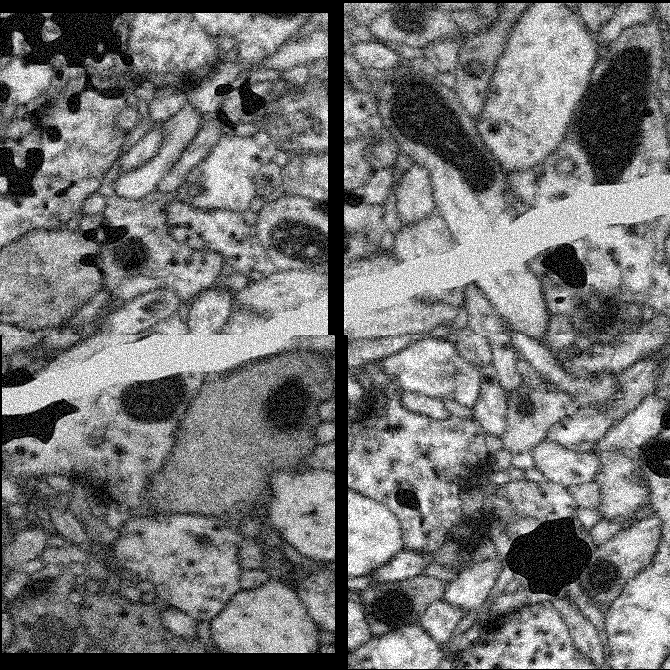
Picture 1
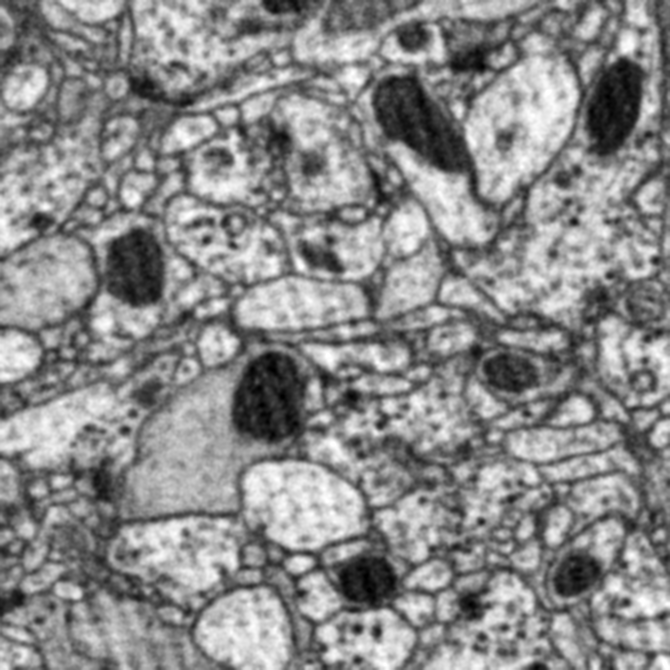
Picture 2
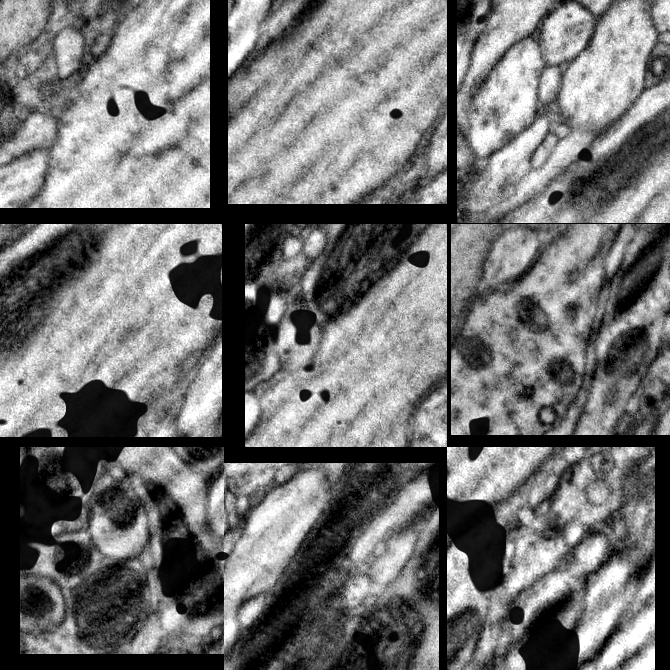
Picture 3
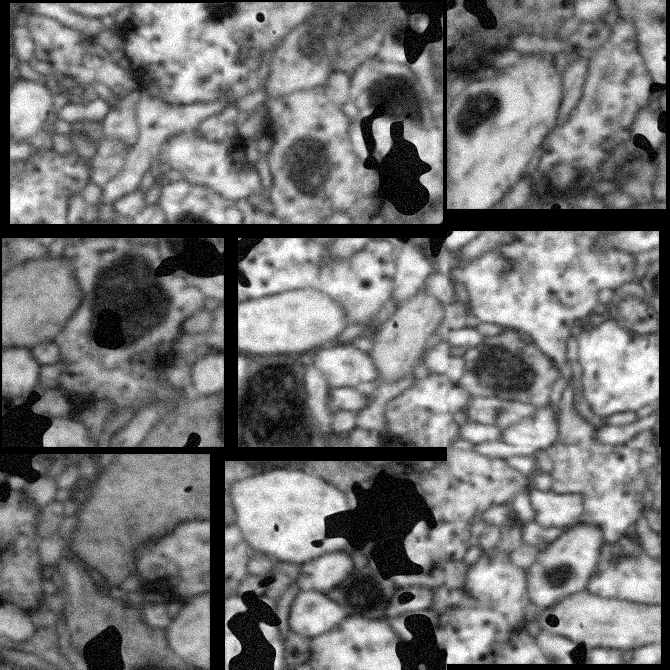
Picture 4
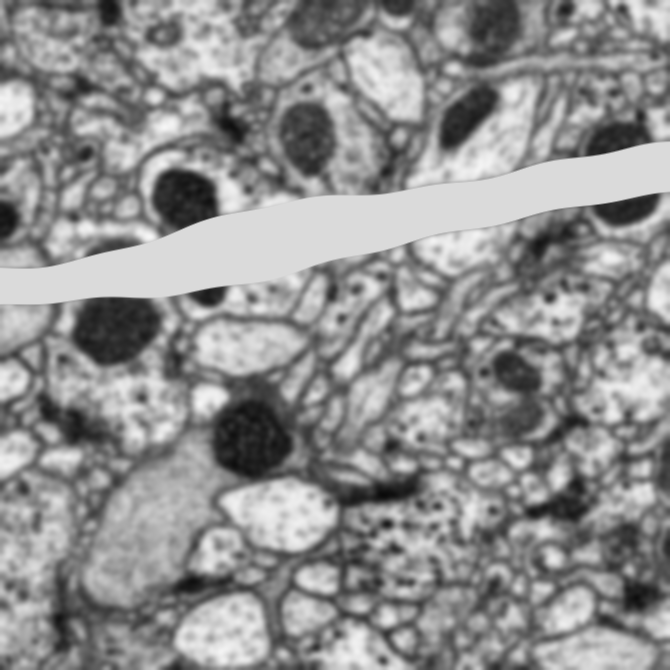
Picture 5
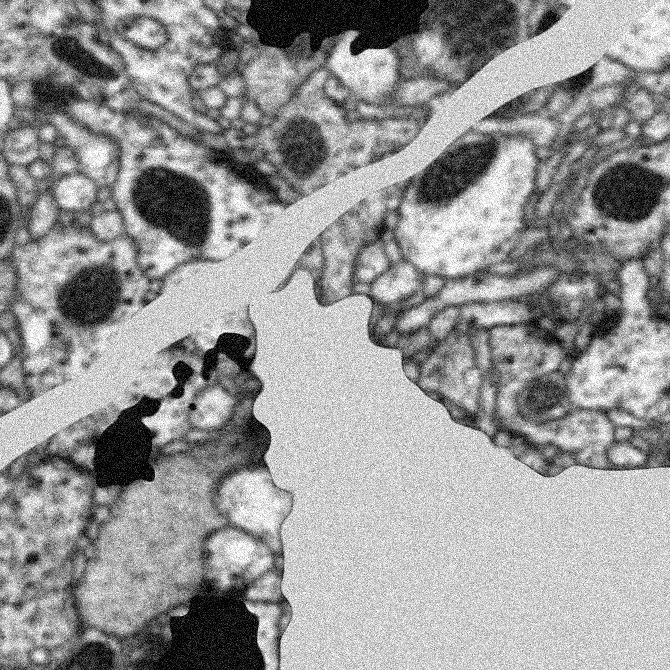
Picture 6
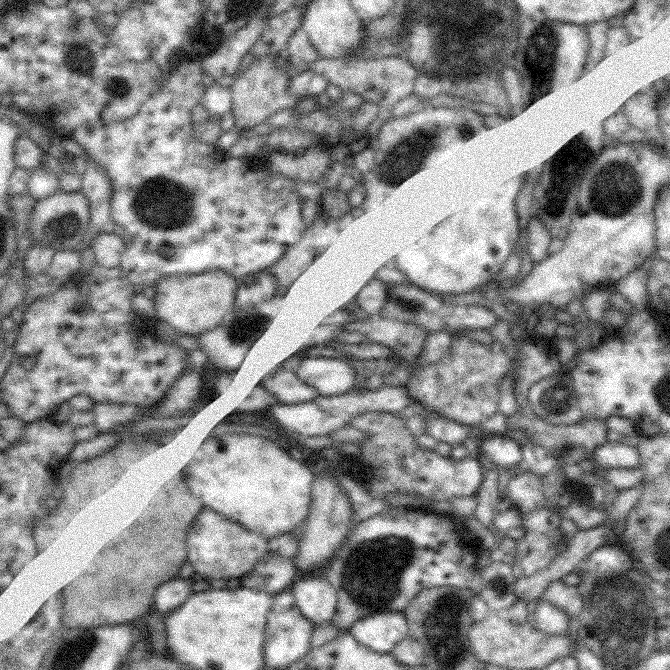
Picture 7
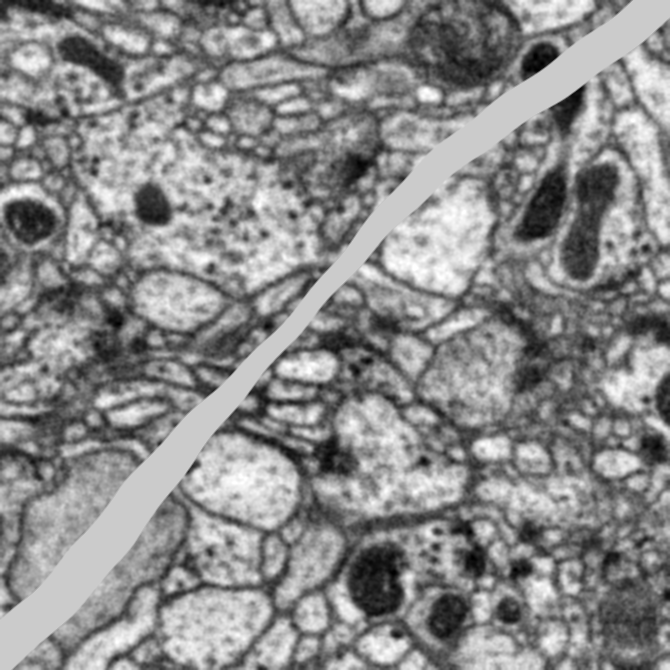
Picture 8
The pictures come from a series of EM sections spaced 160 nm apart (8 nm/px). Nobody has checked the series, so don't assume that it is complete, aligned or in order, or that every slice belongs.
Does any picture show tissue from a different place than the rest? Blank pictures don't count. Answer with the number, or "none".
3

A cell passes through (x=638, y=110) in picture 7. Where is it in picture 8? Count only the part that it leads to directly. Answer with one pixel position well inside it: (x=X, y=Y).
(x=617, y=82)

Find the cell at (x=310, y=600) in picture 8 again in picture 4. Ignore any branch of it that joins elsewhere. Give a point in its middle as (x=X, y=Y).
(x=323, y=574)

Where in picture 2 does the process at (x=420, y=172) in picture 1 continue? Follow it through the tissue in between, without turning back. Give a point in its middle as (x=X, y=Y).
(x=408, y=229)

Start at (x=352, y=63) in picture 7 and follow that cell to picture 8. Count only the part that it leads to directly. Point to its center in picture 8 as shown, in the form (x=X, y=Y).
(x=271, y=70)

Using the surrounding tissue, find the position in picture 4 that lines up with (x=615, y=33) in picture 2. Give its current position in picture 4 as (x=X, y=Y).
(x=611, y=19)

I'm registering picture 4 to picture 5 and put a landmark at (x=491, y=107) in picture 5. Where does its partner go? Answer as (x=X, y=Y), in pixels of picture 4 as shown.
(x=490, y=120)

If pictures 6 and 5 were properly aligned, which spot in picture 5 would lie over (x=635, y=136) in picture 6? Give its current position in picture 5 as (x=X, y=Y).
(x=616, y=87)

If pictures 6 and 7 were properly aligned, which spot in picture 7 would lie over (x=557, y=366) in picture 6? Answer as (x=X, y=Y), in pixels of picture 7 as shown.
(x=564, y=373)

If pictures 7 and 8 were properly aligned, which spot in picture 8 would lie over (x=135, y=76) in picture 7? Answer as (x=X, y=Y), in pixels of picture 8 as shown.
(x=129, y=71)

